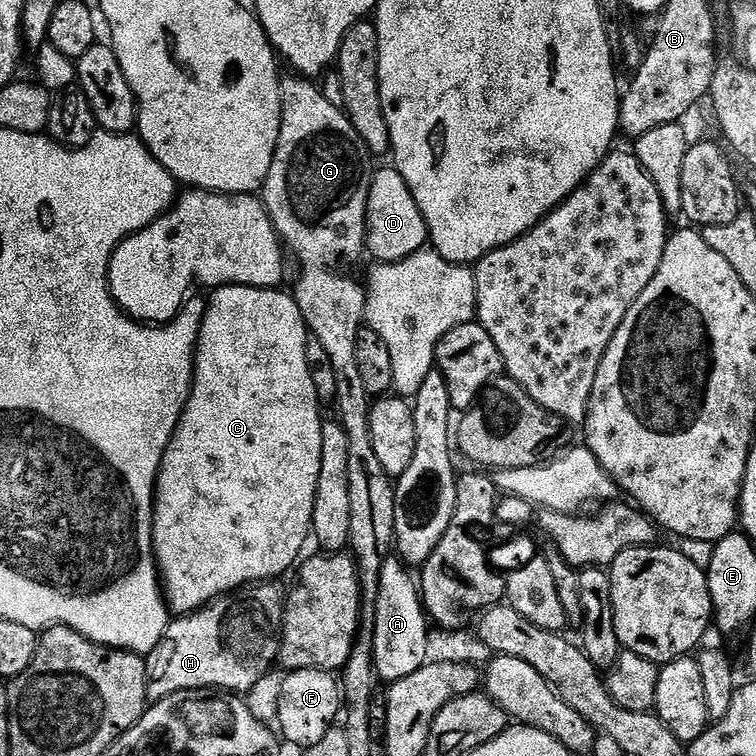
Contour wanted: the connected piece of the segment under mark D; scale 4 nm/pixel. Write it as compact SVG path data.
M395 167L380 168L368 184L368 197L364 200L364 228L368 237L364 240L367 252L379 263L394 262L404 258L403 254L388 254L388 246L413 246L416 250L428 240L428 227L422 214Z

